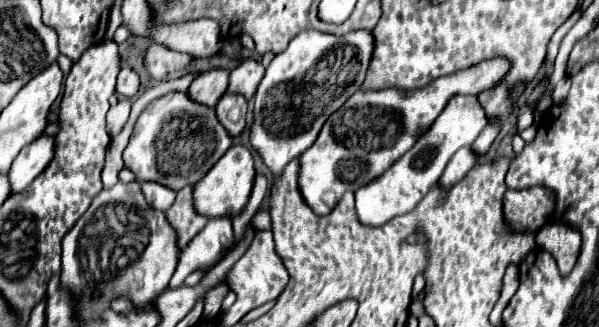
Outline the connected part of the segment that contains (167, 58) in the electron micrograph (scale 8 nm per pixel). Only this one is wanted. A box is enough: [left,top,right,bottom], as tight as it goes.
[145,44,193,80]

